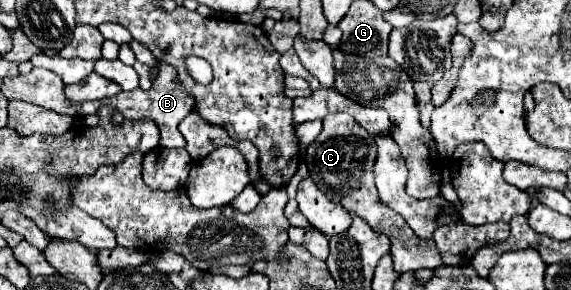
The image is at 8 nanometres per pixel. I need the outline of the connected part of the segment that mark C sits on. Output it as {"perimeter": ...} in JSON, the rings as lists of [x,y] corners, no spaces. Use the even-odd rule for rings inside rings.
{"perimeter":[[[329,114],[323,118],[321,134],[307,146],[305,150],[305,164],[309,168],[309,176],[323,190],[333,202],[339,202],[345,210],[365,218],[375,230],[387,234],[391,238],[391,254],[397,272],[419,270],[419,268],[437,268],[441,266],[441,256],[433,240],[421,240],[405,222],[403,218],[393,212],[389,206],[379,202],[377,188],[373,184],[373,164],[377,156],[377,148],[373,138],[367,138],[367,130],[361,128],[353,116],[349,114]],[[355,136],[355,138],[345,138]]]}

